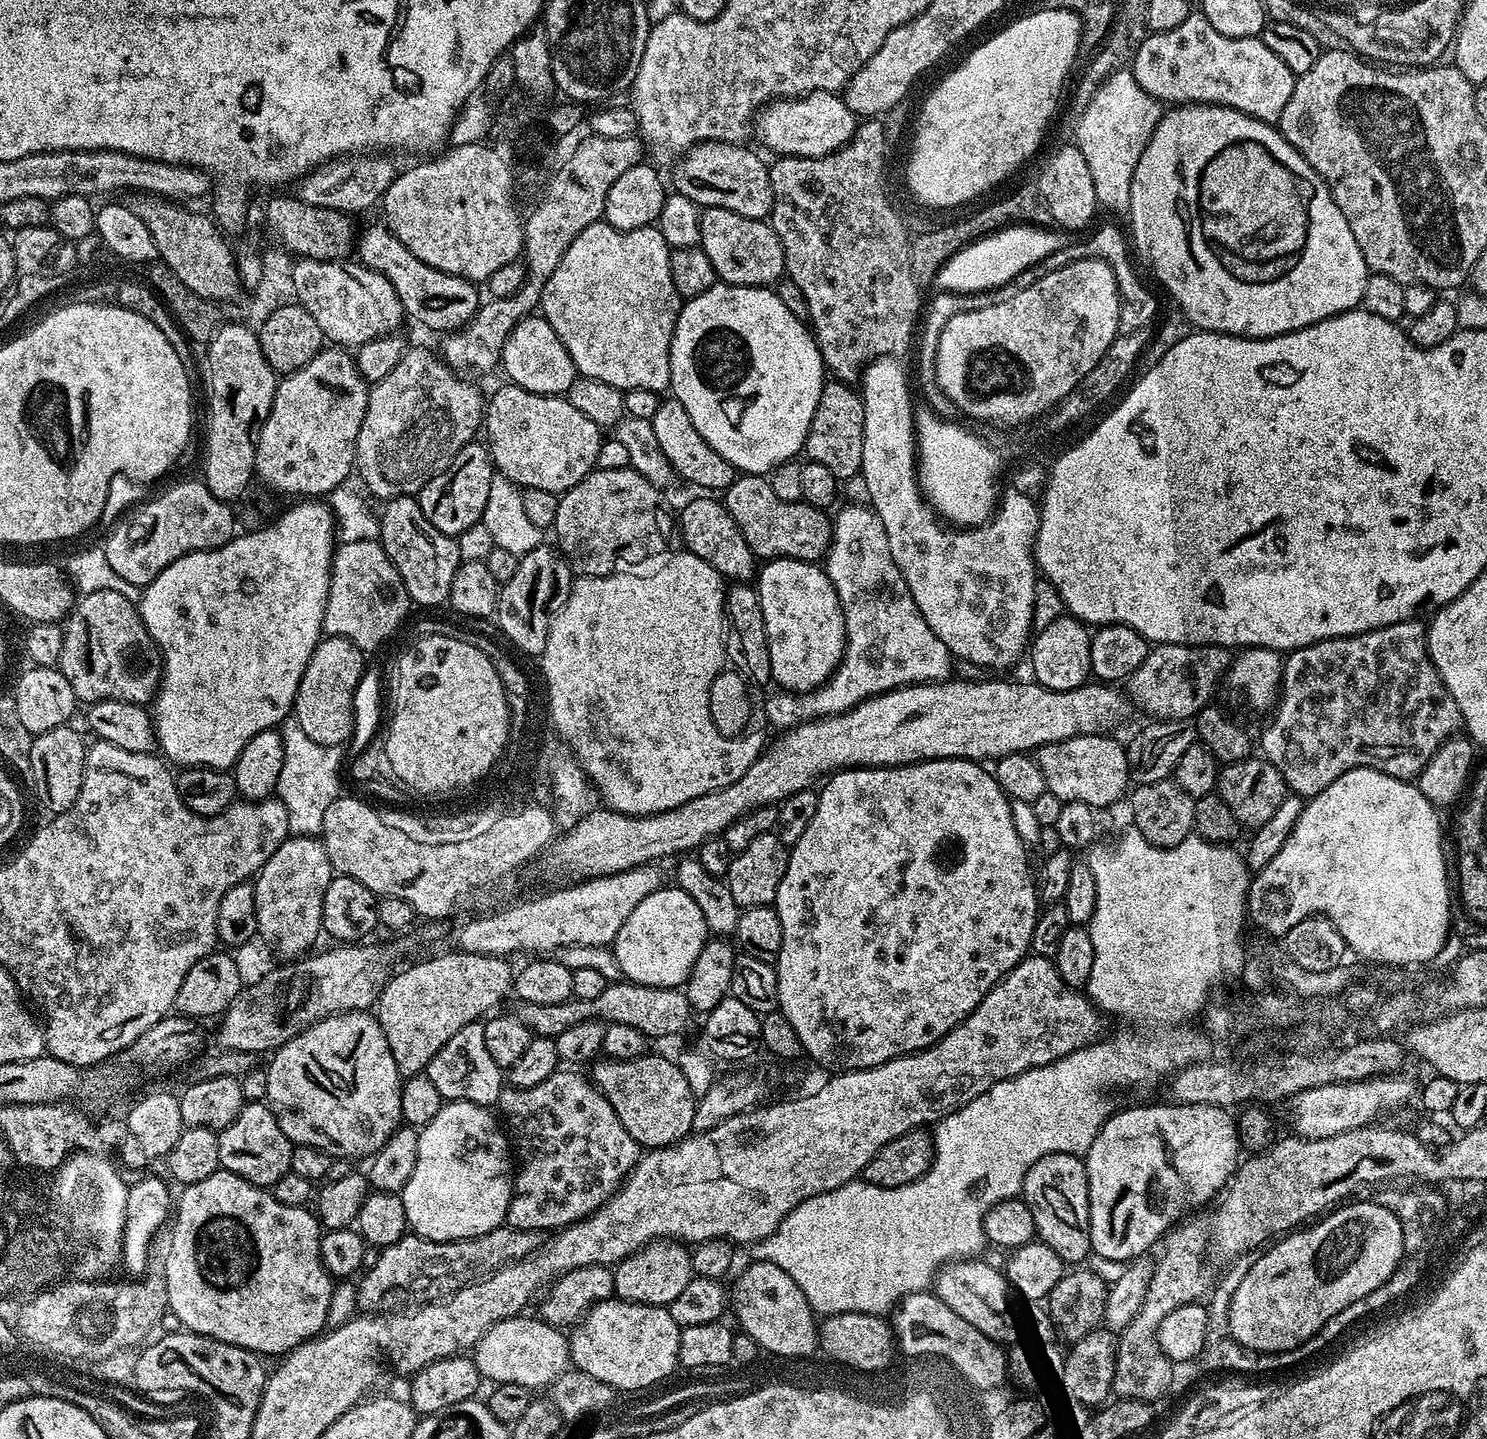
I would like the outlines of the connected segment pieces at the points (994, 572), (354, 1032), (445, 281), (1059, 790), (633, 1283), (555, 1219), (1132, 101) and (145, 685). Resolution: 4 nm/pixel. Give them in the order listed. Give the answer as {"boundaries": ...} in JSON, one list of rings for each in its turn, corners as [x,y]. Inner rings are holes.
{"boundaries":[[[[896,358],[874,360],[865,367],[858,384],[864,397],[860,476],[864,478],[868,491],[867,503],[882,522],[882,530],[886,530],[890,554],[894,554],[894,562],[898,570],[902,570],[922,618],[926,618],[926,626],[942,638],[957,661],[969,660],[989,670],[1008,668],[1023,652],[1025,655],[1033,631],[1032,607],[1038,579],[1034,549],[1036,531],[1040,528],[1037,501],[1021,492],[1008,490],[1005,496],[1003,493],[999,497],[998,507],[984,523],[954,530],[958,532],[947,532],[943,528],[941,517],[926,499],[917,479],[917,442],[912,419],[914,396],[908,393],[910,376],[904,373],[900,363]]],[[[371,1011],[339,1012],[333,1016],[322,1018],[314,1026],[302,1030],[294,1038],[290,1038],[290,1042],[286,1042],[281,1048],[275,1049],[271,1053],[270,1059],[272,1061],[266,1064],[268,1074],[266,1103],[272,1109],[272,1113],[276,1115],[276,1121],[282,1130],[282,1134],[286,1134],[286,1138],[291,1140],[293,1145],[305,1144],[306,1146],[314,1146],[318,1150],[322,1150],[327,1156],[355,1162],[355,1160],[362,1159],[363,1156],[366,1156],[366,1158],[374,1157],[377,1152],[386,1146],[387,1140],[395,1134],[397,1128],[401,1127],[402,1098],[400,1097],[400,1086],[402,1077],[398,1066],[394,1062],[394,1054],[390,1054],[390,1046],[386,1042],[386,1034],[382,1034],[382,1026]]],[[[383,222],[372,224],[364,232],[364,237],[359,237],[358,248],[360,244],[359,263],[365,268],[380,272],[390,282],[390,286],[394,286],[394,291],[398,293],[398,298],[402,302],[405,313],[409,317],[412,316],[420,324],[425,324],[428,328],[433,328],[439,334],[447,334],[457,328],[463,328],[470,322],[470,318],[477,310],[478,299],[476,300],[477,285],[471,280],[463,280],[460,276],[454,274],[446,274],[442,270],[438,270],[434,266],[426,266],[426,262],[422,262],[418,258],[414,258],[414,254],[410,254],[410,250],[406,250],[406,246],[402,246],[402,242],[398,242],[398,238],[388,229],[388,225]]],[[[1111,735],[1075,736],[1035,749],[1034,755],[1046,778],[1048,791],[1058,794],[1060,800],[1086,802],[1097,810],[1118,803],[1123,796],[1125,799],[1130,788],[1128,754],[1123,743],[1119,744],[1108,736]]],[[[653,1242],[615,1265],[613,1293],[632,1304],[666,1306],[686,1290],[694,1273],[689,1249],[680,1242]]],[[[558,1070],[546,1078],[546,1082],[530,1086],[530,1090],[508,1086],[500,1093],[498,1112],[501,1112],[501,1117],[504,1115],[508,1119],[506,1128],[514,1141],[514,1152],[518,1157],[512,1201],[508,1204],[507,1227],[522,1232],[548,1234],[585,1220],[618,1191],[641,1158],[642,1145],[626,1134],[626,1126],[618,1122],[614,1106],[606,1102],[587,1075],[579,1076],[576,1072],[579,1071]]],[[[1121,70],[1110,74],[1104,85],[1090,98],[1090,102],[1079,113],[1080,121],[1076,124],[1076,140],[1074,146],[1086,158],[1086,166],[1090,166],[1090,178],[1094,178],[1094,194],[1097,205],[1101,209],[1109,208],[1112,212],[1127,213],[1130,200],[1130,186],[1134,178],[1134,170],[1138,166],[1138,158],[1142,158],[1144,147],[1150,142],[1154,130],[1162,115],[1161,101],[1156,100],[1134,78],[1131,70]]],[[[95,590],[94,593],[83,593],[73,603],[72,611],[63,621],[64,637],[59,670],[70,682],[77,701],[85,705],[96,704],[99,700],[117,700],[131,704],[151,705],[156,693],[162,687],[162,657],[160,648],[152,640],[140,617],[140,609],[130,598],[118,594],[115,590]]]]}

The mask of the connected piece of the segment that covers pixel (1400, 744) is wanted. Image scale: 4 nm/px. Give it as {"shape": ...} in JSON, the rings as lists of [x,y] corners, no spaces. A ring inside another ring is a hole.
{"shape":[[[1419,619],[1404,620],[1400,624],[1376,628],[1373,632],[1359,632],[1356,636],[1338,636],[1335,640],[1320,640],[1317,644],[1308,644],[1305,648],[1298,648],[1287,653],[1283,661],[1284,678],[1280,682],[1278,703],[1271,713],[1272,721],[1265,726],[1260,740],[1258,736],[1258,748],[1259,751],[1260,748],[1264,751],[1261,752],[1263,759],[1269,760],[1278,770],[1278,774],[1282,774],[1282,778],[1288,784],[1289,793],[1305,798],[1317,796],[1322,790],[1326,790],[1326,786],[1330,786],[1330,782],[1334,782],[1342,774],[1355,768],[1373,768],[1399,780],[1415,781],[1426,766],[1426,762],[1430,762],[1432,755],[1447,740],[1453,739],[1459,733],[1456,731],[1461,731],[1460,707],[1458,702],[1454,702],[1450,690],[1446,690],[1438,670],[1432,664],[1428,653],[1428,630],[1423,623],[1421,625],[1420,623]]]}

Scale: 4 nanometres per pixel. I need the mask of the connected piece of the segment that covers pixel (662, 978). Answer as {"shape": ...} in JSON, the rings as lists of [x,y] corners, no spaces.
{"shape":[[[662,886],[650,894],[650,898],[642,898],[640,905],[630,913],[630,918],[622,922],[622,930],[618,930],[610,947],[625,981],[648,987],[679,989],[687,981],[708,939],[710,933],[706,918],[702,918],[690,894],[675,886]]]}

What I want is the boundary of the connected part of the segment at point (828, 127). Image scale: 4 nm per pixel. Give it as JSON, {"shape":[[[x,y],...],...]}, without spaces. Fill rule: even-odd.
{"shape":[[[808,92],[799,98],[781,98],[764,105],[754,117],[756,136],[780,156],[825,156],[852,141],[858,118],[835,92]]]}

